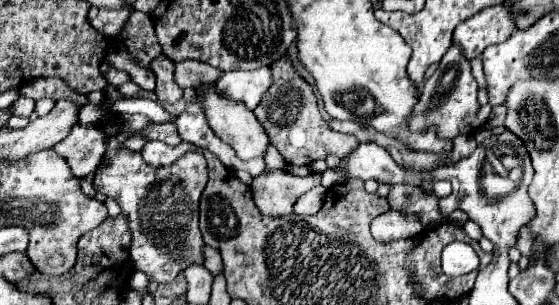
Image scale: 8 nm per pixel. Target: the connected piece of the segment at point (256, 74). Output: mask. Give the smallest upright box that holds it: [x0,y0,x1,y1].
[216,66,272,110]

